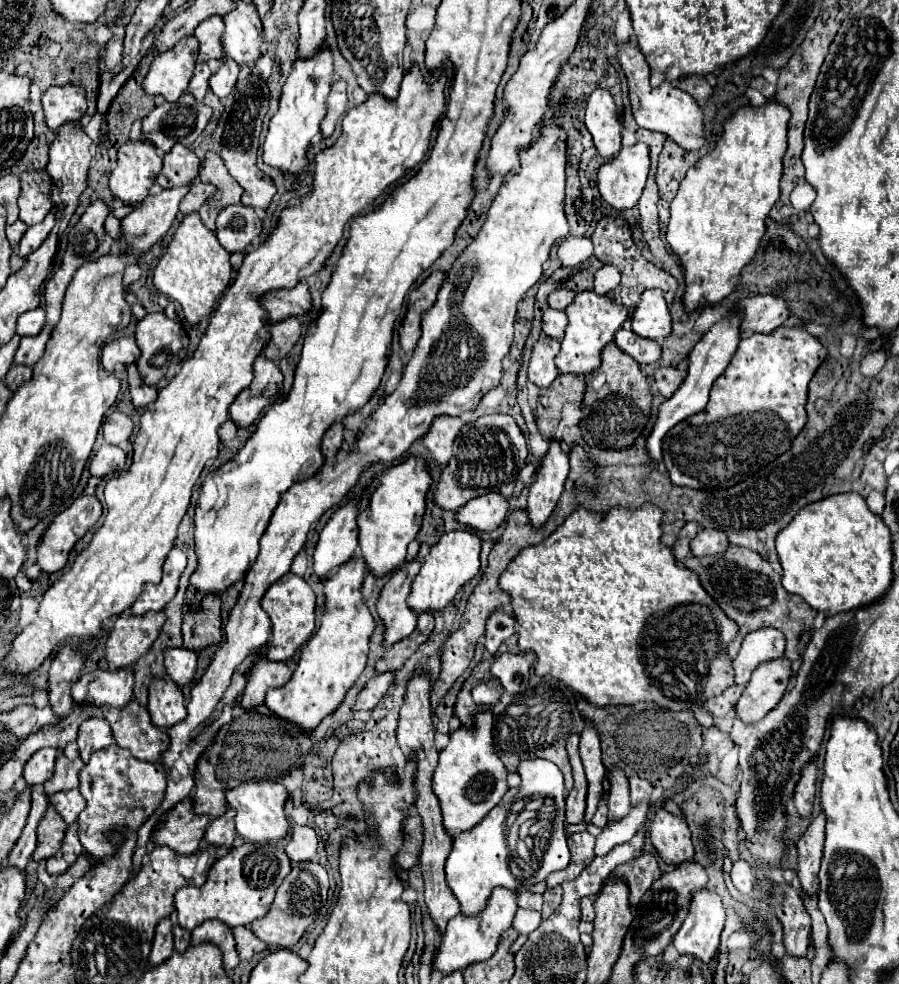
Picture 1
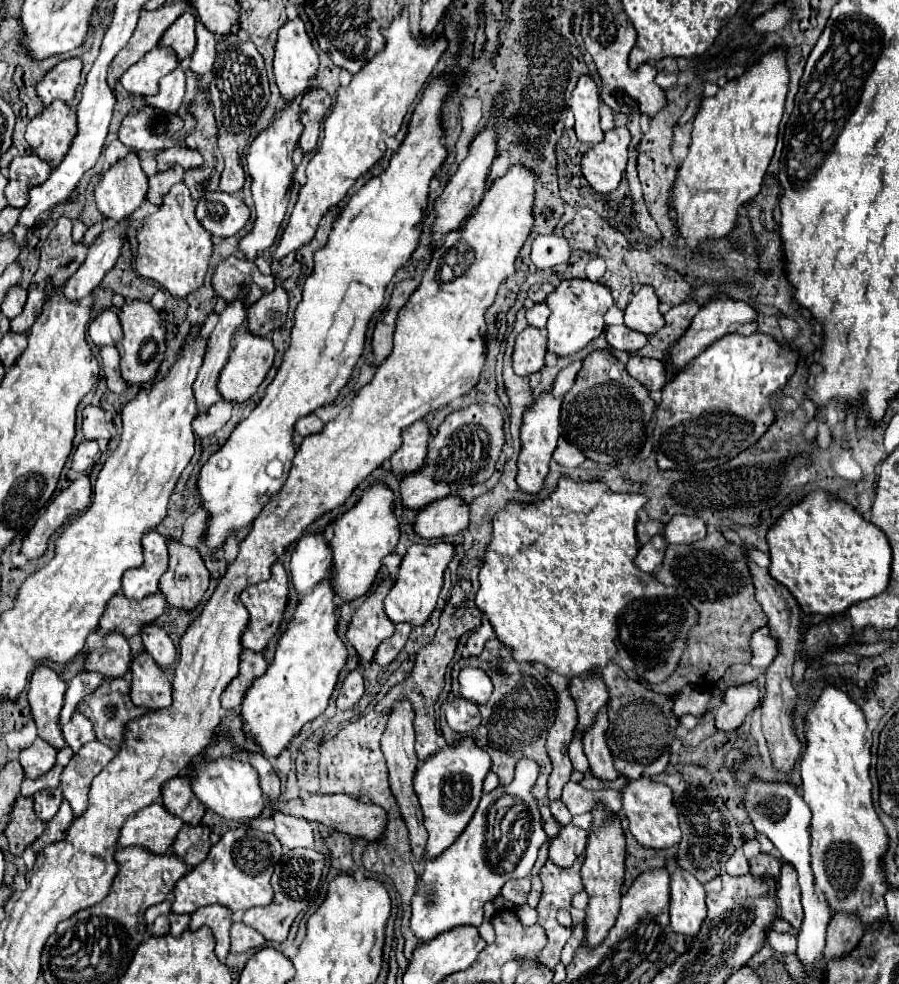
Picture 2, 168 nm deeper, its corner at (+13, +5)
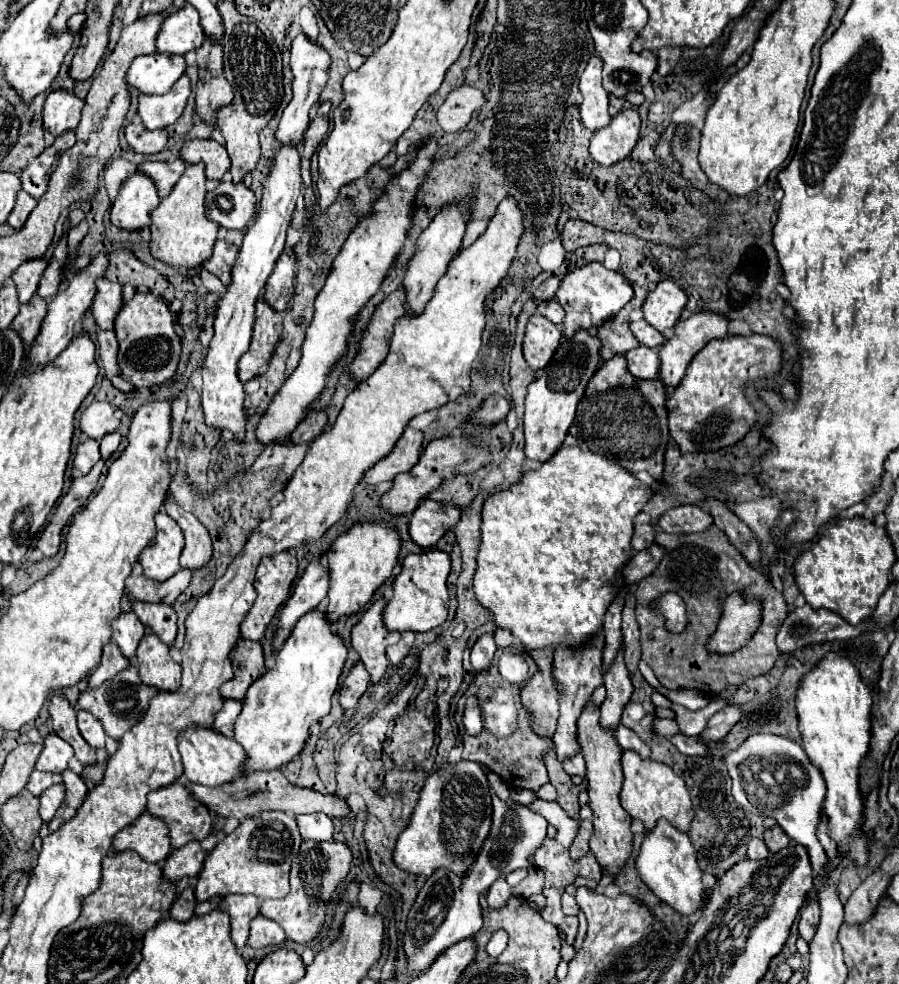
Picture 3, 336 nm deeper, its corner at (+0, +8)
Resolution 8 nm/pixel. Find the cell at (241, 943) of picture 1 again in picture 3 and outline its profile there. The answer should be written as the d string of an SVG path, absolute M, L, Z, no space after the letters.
M258 914L252 924L250 924L250 938L248 938L248 944L252 948L280 948L284 944L286 936L284 936L284 930L272 922L270 918Z

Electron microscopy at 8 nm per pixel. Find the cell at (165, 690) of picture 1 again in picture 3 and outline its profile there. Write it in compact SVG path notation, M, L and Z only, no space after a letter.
M146 634L136 650L136 666L144 684L158 690L176 690L180 686L182 668L172 660L170 648L156 636Z

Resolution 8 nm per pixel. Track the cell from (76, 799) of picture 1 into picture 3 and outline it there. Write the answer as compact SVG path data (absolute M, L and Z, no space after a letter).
M62 784L44 790L40 796L40 818L44 822L50 822L58 810L58 806L62 804L62 800L64 800L64 786Z

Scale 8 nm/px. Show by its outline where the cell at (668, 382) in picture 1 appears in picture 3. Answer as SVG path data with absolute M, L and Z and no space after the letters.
M638 346L634 350L626 352L626 360L628 360L628 372L640 380L646 378L658 378L658 350L648 348L648 346Z

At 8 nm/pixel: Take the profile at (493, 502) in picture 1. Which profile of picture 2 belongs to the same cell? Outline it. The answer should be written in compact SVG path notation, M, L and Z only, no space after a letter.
M459 495L443 497L419 511L415 519L415 531L423 539L447 537L467 529L469 523L469 503Z

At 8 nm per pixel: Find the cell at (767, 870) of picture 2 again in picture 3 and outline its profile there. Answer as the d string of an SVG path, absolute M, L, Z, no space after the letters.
M776 824L774 828L766 828L764 830L764 842L766 842L766 846L768 846L768 850L772 850L772 852L776 852L776 850L782 850L782 848L786 848L788 844L790 844L790 840L788 840L788 836L786 836L786 832Z

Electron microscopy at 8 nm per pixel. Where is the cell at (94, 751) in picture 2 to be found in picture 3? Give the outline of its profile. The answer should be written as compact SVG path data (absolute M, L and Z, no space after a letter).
M98 762L94 766L84 766L84 772L82 772L82 778L84 780L90 780L94 786L100 784L102 776L104 776L104 768L106 768L106 762Z

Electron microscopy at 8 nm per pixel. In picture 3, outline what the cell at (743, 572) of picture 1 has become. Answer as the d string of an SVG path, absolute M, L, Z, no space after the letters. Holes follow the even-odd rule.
M710 526L704 532L696 534L668 534L656 530L656 544L664 548L664 556L658 568L638 582L636 588L636 620L640 624L640 648L642 660L654 670L660 684L668 690L702 690L710 692L710 696L718 696L726 690L728 684L742 686L748 678L760 676L768 672L776 658L780 656L776 648L776 634L780 624L786 618L786 602L782 594L772 586L770 580L760 576L742 554L728 542L726 534L718 526ZM742 590L748 596L758 596L762 600L762 624L754 634L754 640L740 648L732 656L708 656L706 640L716 628L716 620L720 618L720 602L728 592ZM666 592L676 592L688 606L688 626L682 634L670 634L666 630L664 618L652 610L652 602L658 600Z

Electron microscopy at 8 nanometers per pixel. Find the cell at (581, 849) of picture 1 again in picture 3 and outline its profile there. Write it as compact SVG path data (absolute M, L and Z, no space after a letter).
M582 820L580 822L580 830L578 830L578 834L576 834L576 838L574 838L572 846L570 846L570 856L574 860L580 860L582 856L586 856L590 852L590 846L588 846L590 838L592 838L592 822L590 820Z

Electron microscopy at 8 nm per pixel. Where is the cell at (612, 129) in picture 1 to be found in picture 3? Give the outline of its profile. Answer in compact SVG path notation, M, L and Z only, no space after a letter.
M592 56L588 60L586 70L580 76L580 94L582 94L582 106L580 118L586 128L596 130L608 124L608 92L602 88L602 58Z

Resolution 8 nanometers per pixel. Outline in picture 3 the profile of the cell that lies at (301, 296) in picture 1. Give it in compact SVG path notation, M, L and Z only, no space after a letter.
M216 242L214 246L214 252L212 256L202 264L204 270L212 272L216 278L222 280L222 284L230 284L230 268L236 260L236 254L238 254L238 248L234 244L228 244L228 242Z

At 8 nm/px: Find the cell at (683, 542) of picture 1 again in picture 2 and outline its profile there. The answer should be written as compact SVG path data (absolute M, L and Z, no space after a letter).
M659 533L655 535L647 545L643 545L639 549L639 555L637 555L637 565L643 567L643 571L657 571L657 567L663 563L663 555L665 555L665 549L667 549L667 541L665 537Z

